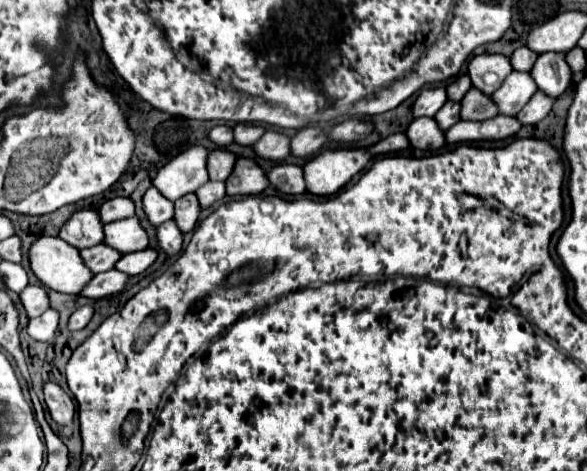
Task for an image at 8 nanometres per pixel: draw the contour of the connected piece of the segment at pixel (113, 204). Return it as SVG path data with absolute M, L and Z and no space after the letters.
M111 198L99 208L99 214L105 224L113 220L123 220L135 214L135 204L131 198Z

